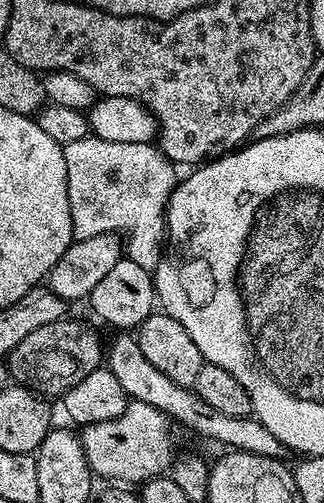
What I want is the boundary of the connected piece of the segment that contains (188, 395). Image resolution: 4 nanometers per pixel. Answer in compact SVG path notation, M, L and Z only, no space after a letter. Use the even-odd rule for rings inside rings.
M120 333L116 340L106 347L106 366L108 370L114 373L114 377L118 377L118 385L122 385L122 389L128 394L129 400L137 399L146 405L154 405L154 409L158 409L162 413L166 413L173 424L189 427L192 431L197 431L200 435L205 435L208 439L213 439L216 443L221 443L224 449L233 451L245 451L251 455L265 455L267 459L280 459L285 454L285 447L280 444L278 437L274 437L274 433L270 433L270 429L266 429L266 425L262 425L259 419L255 417L226 417L226 413L218 413L218 409L206 405L206 401L202 401L202 397L198 397L198 393L191 387L183 387L174 381L170 381L170 377L166 377L166 373L158 373L158 369L154 369L154 365L150 365L150 361L146 361L146 357L142 357L142 349L138 345L135 334Z

